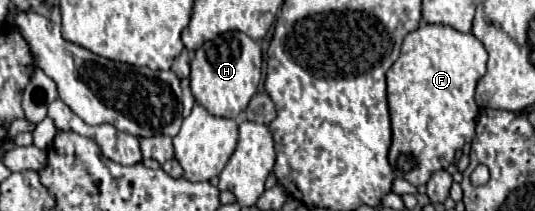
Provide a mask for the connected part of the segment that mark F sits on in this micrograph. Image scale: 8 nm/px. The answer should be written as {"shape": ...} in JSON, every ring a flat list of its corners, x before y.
{"shape":[[421,24,403,40,397,62,387,72,387,102,391,114,393,142,389,148,389,164,397,178,421,186,427,184,433,172,449,168,457,148,465,146,475,136,479,106,475,104,475,86,485,76,487,52,473,34,463,34,451,26]]}

